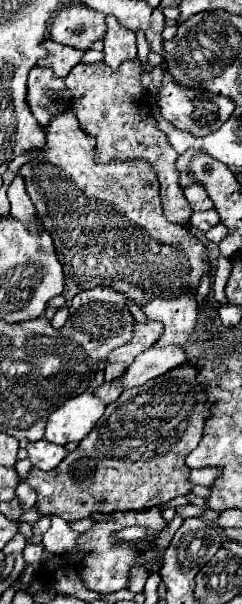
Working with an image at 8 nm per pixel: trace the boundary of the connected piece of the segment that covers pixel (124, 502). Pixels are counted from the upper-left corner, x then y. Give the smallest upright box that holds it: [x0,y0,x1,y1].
[26,364,210,522]

